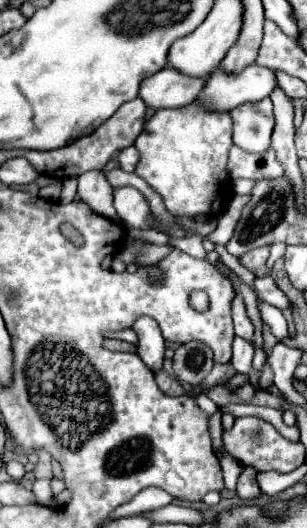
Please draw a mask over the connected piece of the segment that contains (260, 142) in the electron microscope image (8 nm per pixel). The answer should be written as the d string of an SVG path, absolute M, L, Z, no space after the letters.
M271 98L259 102L245 102L231 112L233 144L245 152L265 152L271 146L273 132L273 104Z

